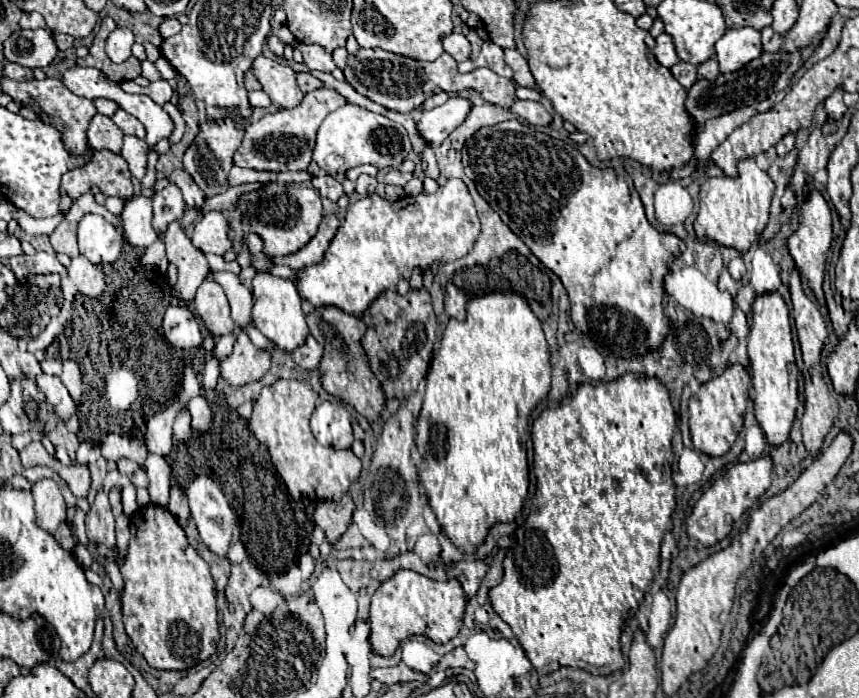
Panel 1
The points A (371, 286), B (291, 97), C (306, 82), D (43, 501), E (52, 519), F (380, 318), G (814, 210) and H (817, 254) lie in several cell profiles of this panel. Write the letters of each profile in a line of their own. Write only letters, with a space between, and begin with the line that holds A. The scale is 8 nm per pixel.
A
B
C
D E
F
G H

